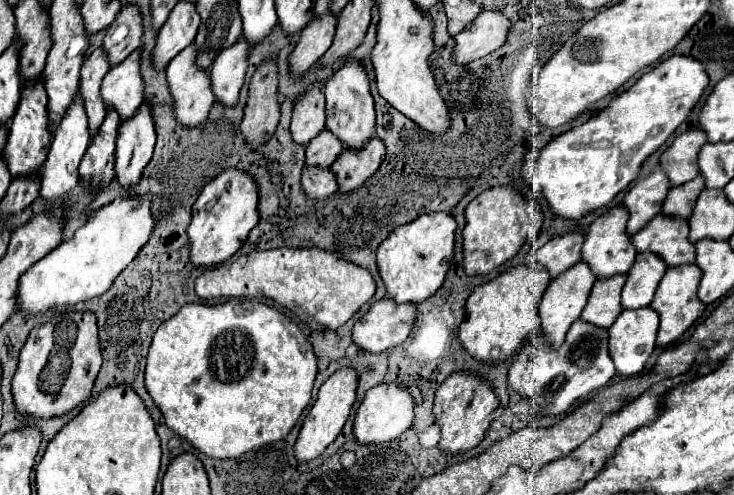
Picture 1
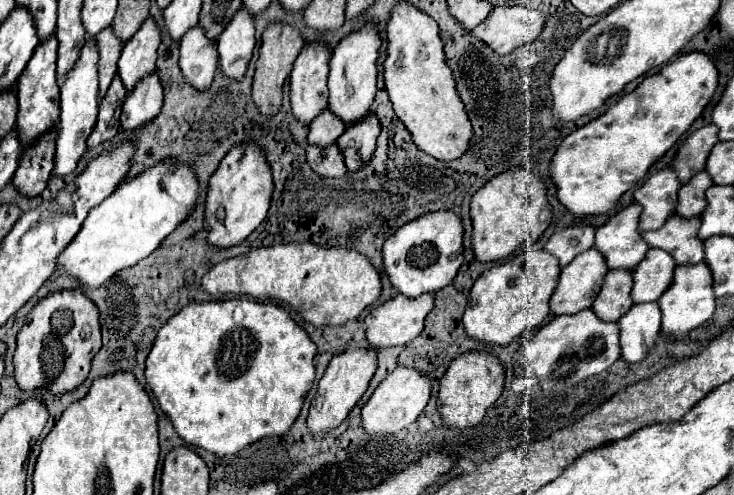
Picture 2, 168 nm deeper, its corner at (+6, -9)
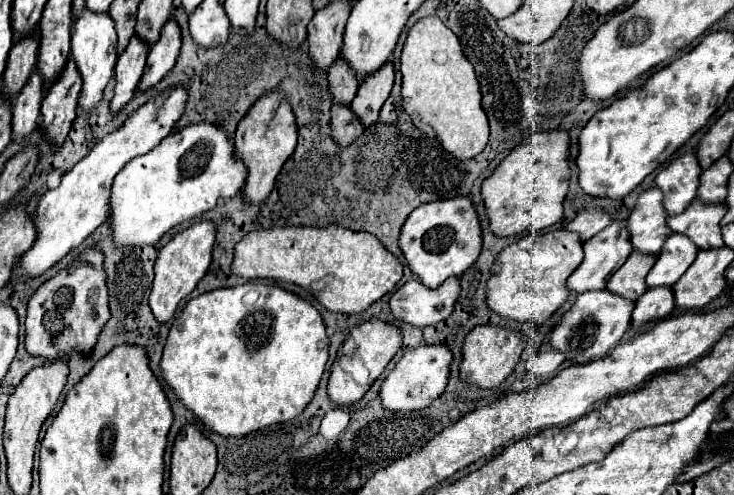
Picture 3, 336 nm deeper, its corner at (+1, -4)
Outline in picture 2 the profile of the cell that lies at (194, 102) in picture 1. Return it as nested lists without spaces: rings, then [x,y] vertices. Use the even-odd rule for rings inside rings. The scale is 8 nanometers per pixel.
[[[200,24],[190,28],[180,40],[180,68],[194,88],[204,90],[212,84],[218,70],[216,40],[210,40]]]

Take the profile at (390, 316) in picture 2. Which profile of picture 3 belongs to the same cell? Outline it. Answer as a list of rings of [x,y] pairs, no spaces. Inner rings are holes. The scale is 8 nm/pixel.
[[[449,277],[437,289],[421,287],[421,283],[413,279],[391,295],[389,309],[393,319],[423,329],[451,315],[459,289],[459,277]]]

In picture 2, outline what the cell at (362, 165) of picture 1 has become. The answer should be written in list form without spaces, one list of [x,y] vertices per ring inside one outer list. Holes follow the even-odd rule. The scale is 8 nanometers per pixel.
[[[368,112],[362,120],[348,124],[344,134],[338,138],[340,148],[344,148],[344,156],[348,160],[348,170],[358,170],[370,160],[376,138],[380,134],[380,122],[374,112]]]

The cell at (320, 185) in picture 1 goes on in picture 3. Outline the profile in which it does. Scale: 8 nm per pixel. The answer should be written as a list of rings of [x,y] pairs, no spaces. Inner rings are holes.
[[[333,105],[331,107],[331,135],[339,147],[349,147],[363,135],[363,125],[351,113],[349,107]]]

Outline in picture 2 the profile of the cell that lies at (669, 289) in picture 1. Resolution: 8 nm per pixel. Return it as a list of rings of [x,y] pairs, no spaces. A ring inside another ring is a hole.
[[[706,262],[700,264],[684,264],[676,266],[674,270],[674,282],[672,286],[660,296],[658,300],[662,310],[662,332],[684,336],[690,330],[702,326],[708,318],[712,318],[716,310],[716,296],[712,290],[712,272]]]

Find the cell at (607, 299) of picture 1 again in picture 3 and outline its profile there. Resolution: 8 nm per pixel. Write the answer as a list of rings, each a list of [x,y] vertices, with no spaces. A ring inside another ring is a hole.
[[[633,251],[629,259],[623,263],[623,267],[609,279],[607,291],[613,291],[615,295],[635,301],[647,289],[645,275],[653,267],[653,261],[655,261],[653,255],[643,255],[639,251]]]

